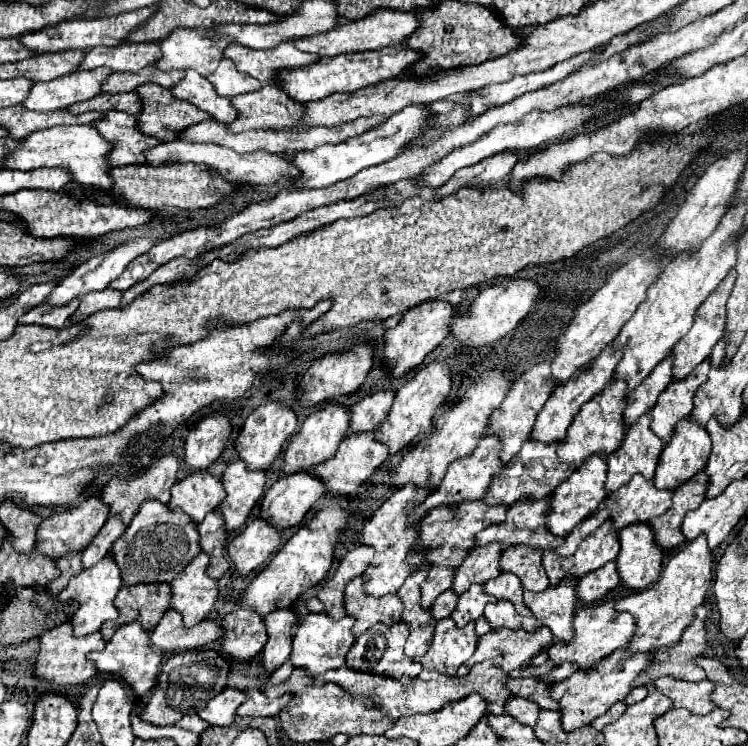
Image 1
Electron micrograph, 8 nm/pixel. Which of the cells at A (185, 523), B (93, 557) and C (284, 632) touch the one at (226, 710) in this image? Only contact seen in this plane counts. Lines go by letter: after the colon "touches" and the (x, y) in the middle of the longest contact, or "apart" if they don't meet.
A: apart
B: apart
C: apart

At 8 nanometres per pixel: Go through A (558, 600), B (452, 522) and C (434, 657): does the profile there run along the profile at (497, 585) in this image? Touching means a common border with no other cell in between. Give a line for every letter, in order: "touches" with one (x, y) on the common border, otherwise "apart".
A: touches (526, 604)
B: apart
C: apart

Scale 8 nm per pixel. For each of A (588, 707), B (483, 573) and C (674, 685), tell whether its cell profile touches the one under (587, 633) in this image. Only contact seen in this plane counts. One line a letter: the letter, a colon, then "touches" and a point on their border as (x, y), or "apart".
A: touches (604, 656)
B: apart
C: apart

